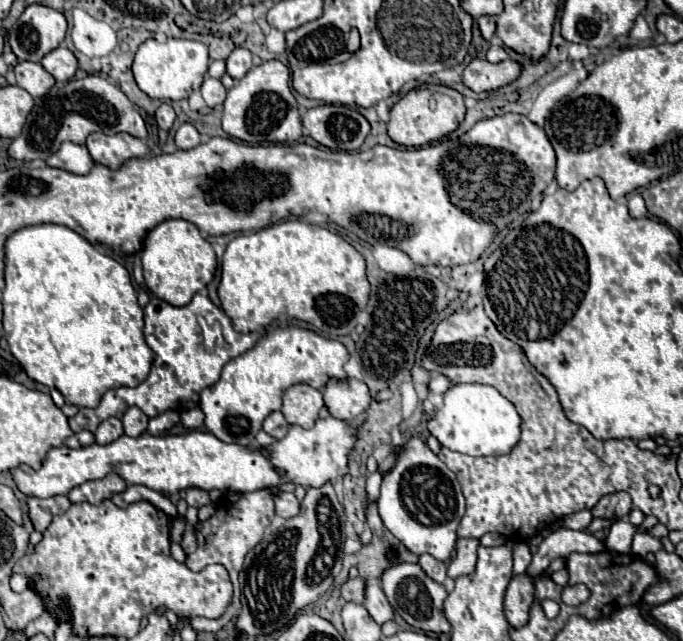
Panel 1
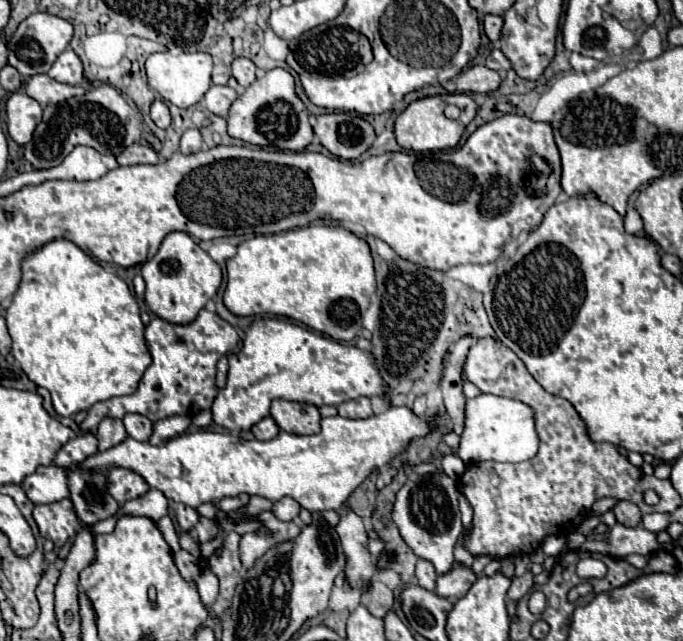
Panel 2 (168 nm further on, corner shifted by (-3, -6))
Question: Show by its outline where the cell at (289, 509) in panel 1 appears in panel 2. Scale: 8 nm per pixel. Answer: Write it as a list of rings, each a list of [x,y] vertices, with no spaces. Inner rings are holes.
[[[283,497],[283,499],[279,499],[279,501],[273,503],[273,509],[271,511],[281,521],[297,521],[299,519],[299,509],[301,509],[301,505],[295,499]]]

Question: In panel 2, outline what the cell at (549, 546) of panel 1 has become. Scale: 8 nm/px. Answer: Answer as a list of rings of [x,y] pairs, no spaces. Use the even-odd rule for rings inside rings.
[[[527,571],[523,577],[513,577],[511,579],[511,587],[507,591],[507,597],[517,603],[525,593],[531,591],[531,587],[533,587],[533,573]]]

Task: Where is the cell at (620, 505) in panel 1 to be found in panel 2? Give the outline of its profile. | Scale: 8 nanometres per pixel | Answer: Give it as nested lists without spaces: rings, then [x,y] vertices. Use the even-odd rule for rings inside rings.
[[[619,501],[615,507],[615,517],[617,517],[617,523],[625,525],[625,527],[637,527],[641,525],[641,511],[635,503],[631,501]]]

